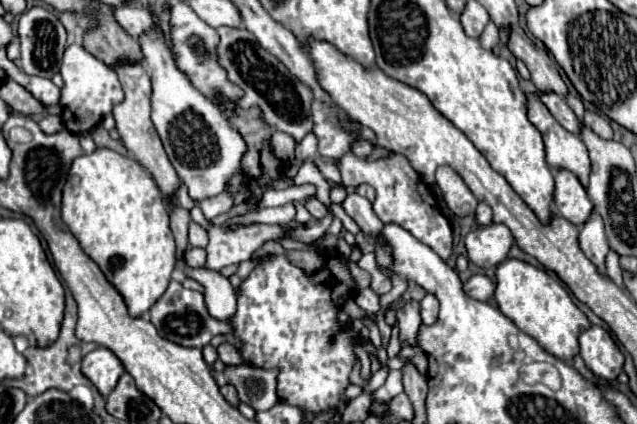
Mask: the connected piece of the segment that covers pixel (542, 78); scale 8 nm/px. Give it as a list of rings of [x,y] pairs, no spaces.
[[[511,27],[509,49],[527,65],[537,91],[557,91],[557,95],[567,95],[567,85],[561,79],[557,65],[553,63],[549,53],[543,47],[535,45],[521,27]]]

